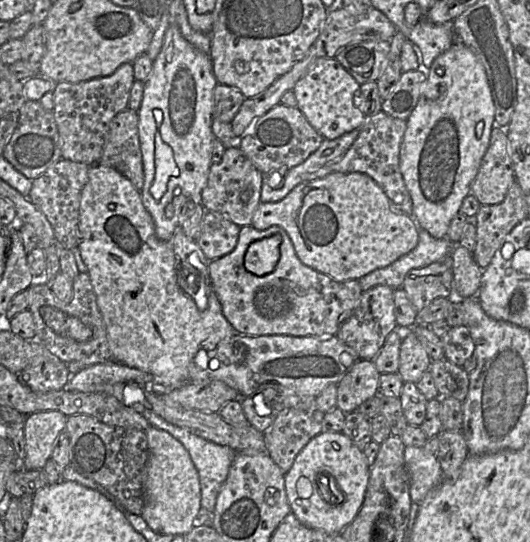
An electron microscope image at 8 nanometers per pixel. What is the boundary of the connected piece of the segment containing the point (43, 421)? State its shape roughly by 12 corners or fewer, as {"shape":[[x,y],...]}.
{"shape":[[59,411],[25,420],[25,470],[42,470],[66,427]]}

